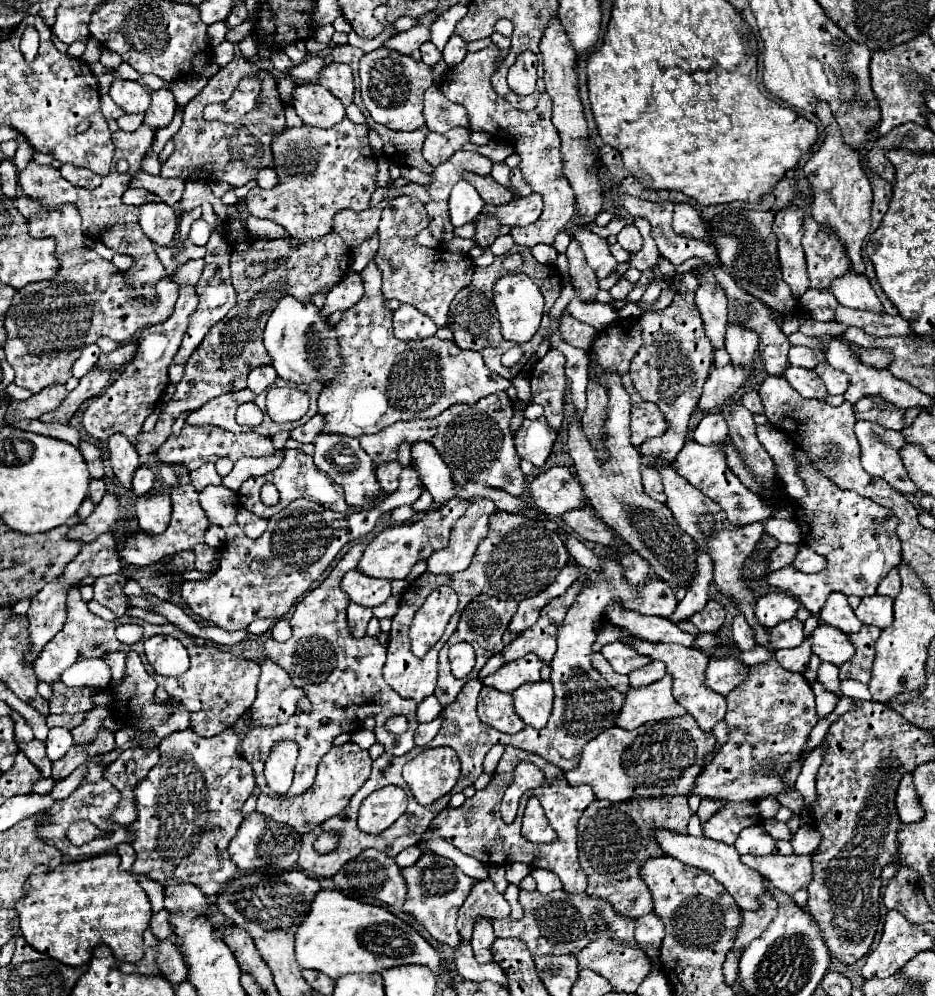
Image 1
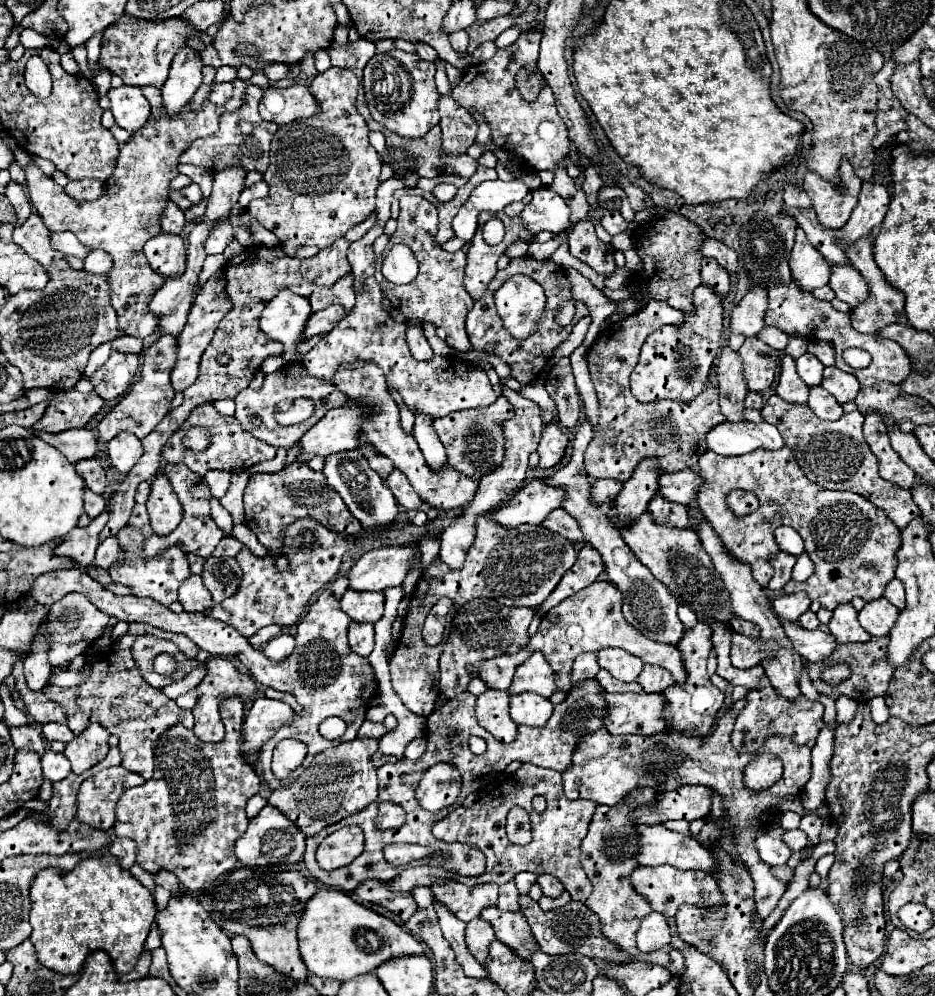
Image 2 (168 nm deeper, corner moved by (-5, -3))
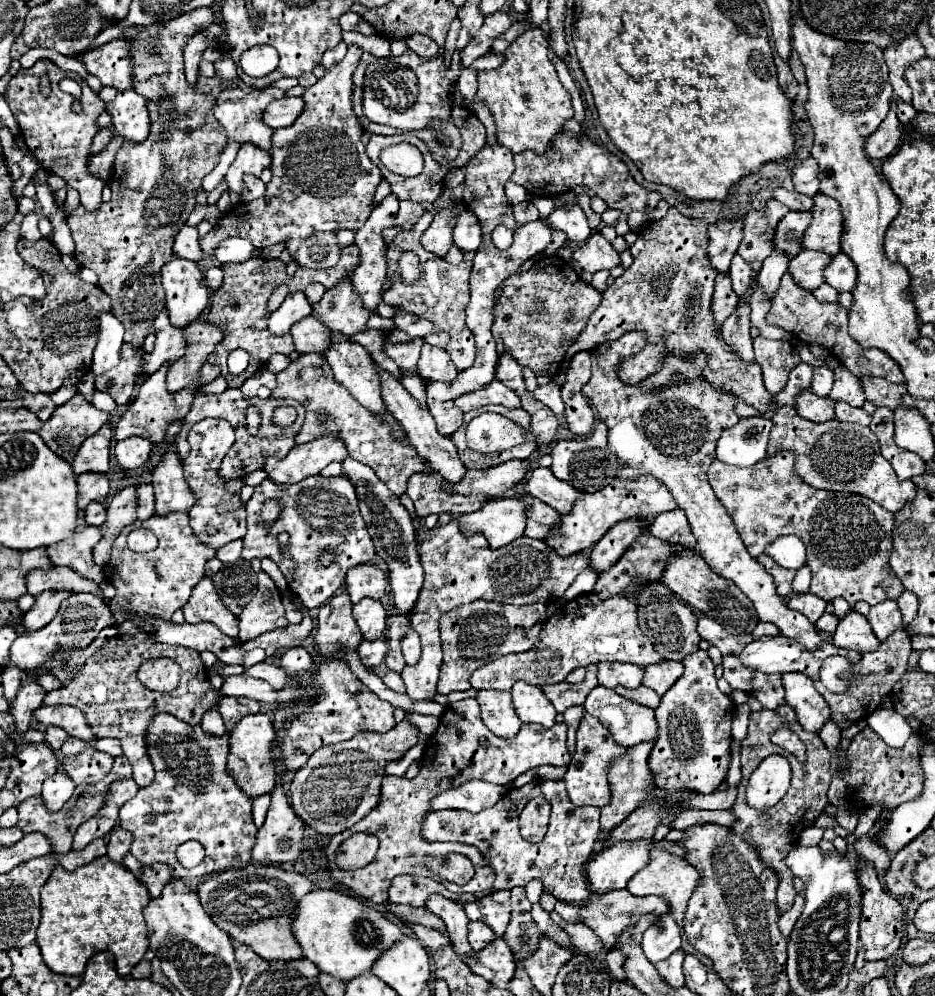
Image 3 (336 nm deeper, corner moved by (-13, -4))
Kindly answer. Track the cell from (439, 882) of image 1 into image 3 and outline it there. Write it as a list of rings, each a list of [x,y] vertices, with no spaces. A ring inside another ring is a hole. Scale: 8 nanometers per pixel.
[[[506,890],[492,892],[476,902],[464,904],[464,910],[470,920],[486,922],[494,930],[496,938],[502,938],[506,932],[506,926],[510,922],[510,912],[512,912],[510,892],[506,892]]]

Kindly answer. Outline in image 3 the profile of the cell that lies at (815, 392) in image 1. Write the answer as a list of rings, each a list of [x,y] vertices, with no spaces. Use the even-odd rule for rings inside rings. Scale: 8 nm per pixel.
[[[836,402],[836,418],[842,422],[858,422],[862,426],[868,426],[872,420],[872,416],[866,414],[862,408],[852,408],[844,402]]]

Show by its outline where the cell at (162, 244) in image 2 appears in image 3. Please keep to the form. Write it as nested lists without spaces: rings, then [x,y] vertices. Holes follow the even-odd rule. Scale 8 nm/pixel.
[[[174,256],[162,268],[162,284],[166,290],[166,310],[170,324],[186,328],[208,306],[208,288],[198,266],[190,260]]]

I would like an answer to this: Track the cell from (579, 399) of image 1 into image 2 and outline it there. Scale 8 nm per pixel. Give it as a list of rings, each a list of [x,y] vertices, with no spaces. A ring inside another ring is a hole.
[[[584,419],[584,423],[580,425],[578,433],[574,435],[572,441],[572,459],[568,465],[564,465],[562,469],[558,469],[556,473],[548,475],[546,481],[550,481],[550,485],[562,485],[568,491],[566,503],[562,503],[562,509],[570,515],[574,515],[578,519],[578,523],[582,525],[582,533],[584,539],[602,555],[604,561],[604,569],[608,573],[608,579],[622,591],[624,595],[624,607],[622,613],[626,617],[626,621],[630,625],[634,625],[636,629],[640,629],[642,635],[660,641],[660,643],[670,643],[676,645],[678,639],[682,637],[682,621],[678,619],[678,601],[670,595],[670,591],[666,589],[666,585],[662,585],[662,581],[658,581],[636,557],[634,553],[630,553],[630,547],[624,543],[624,539],[620,537],[620,531],[614,527],[614,523],[610,521],[610,517],[606,517],[600,509],[600,505],[596,501],[592,501],[592,485],[588,479],[588,473],[584,469],[582,457],[586,451],[586,445],[590,443],[592,437],[592,425],[588,419]]]

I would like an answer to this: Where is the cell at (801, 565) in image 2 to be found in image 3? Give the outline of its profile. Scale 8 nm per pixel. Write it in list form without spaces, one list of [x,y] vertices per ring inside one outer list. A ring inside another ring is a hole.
[[[802,566],[802,568],[796,572],[796,578],[794,578],[794,582],[792,582],[792,590],[794,590],[796,594],[804,594],[804,592],[808,592],[808,588],[810,588],[810,570],[808,570],[806,566]]]

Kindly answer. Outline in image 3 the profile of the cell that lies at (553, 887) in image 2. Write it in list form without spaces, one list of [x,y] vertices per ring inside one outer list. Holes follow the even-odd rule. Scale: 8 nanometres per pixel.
[[[626,888],[624,890],[616,890],[616,892],[608,892],[608,894],[592,894],[592,898],[582,906],[570,904],[570,902],[556,902],[556,912],[570,924],[582,922],[588,928],[592,928],[596,932],[596,936],[602,940],[602,944],[610,950],[616,948],[618,944],[618,936],[632,928],[640,916],[644,914],[654,914],[656,918],[662,918],[666,914],[670,914],[670,904],[664,898],[656,898],[656,896],[646,896],[646,898],[634,898]]]

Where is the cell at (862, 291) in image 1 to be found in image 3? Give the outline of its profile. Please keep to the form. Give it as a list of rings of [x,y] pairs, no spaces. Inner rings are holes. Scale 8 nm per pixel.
[[[838,252],[832,262],[826,266],[824,270],[824,280],[836,288],[838,292],[850,292],[854,288],[856,282],[856,274],[854,274],[854,262],[850,262],[850,258],[846,258],[846,254]]]

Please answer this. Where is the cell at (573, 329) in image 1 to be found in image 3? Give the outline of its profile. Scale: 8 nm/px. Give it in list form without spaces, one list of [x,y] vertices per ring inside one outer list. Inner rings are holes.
[[[544,256],[538,260],[538,264],[532,270],[514,274],[504,282],[504,292],[494,308],[496,322],[494,322],[492,334],[494,338],[500,336],[504,340],[506,350],[518,360],[520,366],[528,366],[538,374],[538,384],[542,386],[552,382],[554,374],[560,368],[560,362],[564,360],[564,354],[570,342],[574,342],[574,338],[578,338],[578,334],[584,330],[590,314],[600,306],[600,300],[602,300],[602,294],[590,284],[582,282],[568,262],[562,262],[562,258],[558,256]]]

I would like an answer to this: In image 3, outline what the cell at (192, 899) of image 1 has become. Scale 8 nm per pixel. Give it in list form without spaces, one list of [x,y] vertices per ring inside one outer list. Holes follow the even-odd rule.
[[[154,862],[152,866],[144,866],[142,874],[140,874],[140,882],[146,886],[146,890],[152,898],[158,898],[164,884],[170,880],[172,880],[170,870],[166,870],[166,866],[162,866],[160,862]]]

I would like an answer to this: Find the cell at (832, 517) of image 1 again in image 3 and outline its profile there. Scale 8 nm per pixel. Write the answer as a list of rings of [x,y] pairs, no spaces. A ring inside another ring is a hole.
[[[788,450],[774,458],[764,458],[750,468],[714,460],[708,468],[708,482],[734,520],[753,558],[763,554],[770,542],[786,534],[794,534],[804,542],[806,566],[812,570],[810,592],[822,600],[830,602],[842,596],[850,606],[860,600],[874,606],[884,600],[896,600],[904,592],[902,582],[892,578],[888,566],[894,514],[860,494],[824,492],[806,486],[794,474],[794,456]]]

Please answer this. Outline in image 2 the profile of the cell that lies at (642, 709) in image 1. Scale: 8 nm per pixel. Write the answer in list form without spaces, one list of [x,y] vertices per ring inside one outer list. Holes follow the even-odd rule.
[[[608,693],[606,703],[606,729],[614,735],[654,735],[668,727],[668,719],[664,717],[664,693]]]

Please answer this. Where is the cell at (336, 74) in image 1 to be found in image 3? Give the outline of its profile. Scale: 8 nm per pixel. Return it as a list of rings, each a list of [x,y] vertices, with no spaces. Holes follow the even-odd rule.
[[[350,44],[346,56],[328,68],[314,86],[306,88],[302,96],[306,108],[296,122],[274,130],[272,180],[266,184],[266,196],[228,208],[218,224],[200,238],[206,256],[214,256],[218,244],[230,236],[246,238],[260,250],[286,242],[290,256],[294,256],[298,246],[316,232],[342,228],[356,232],[364,226],[382,174],[366,156],[366,146],[360,142],[364,130],[352,112],[352,74],[360,58],[362,48]]]

